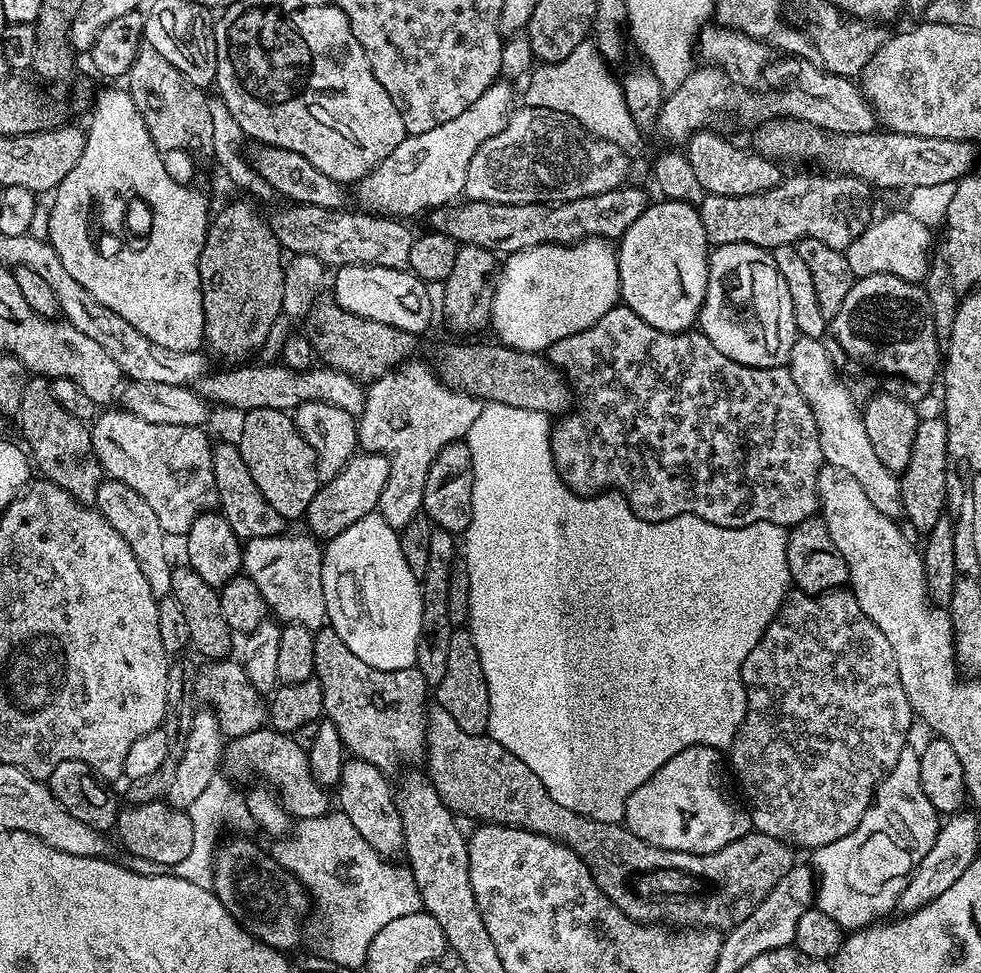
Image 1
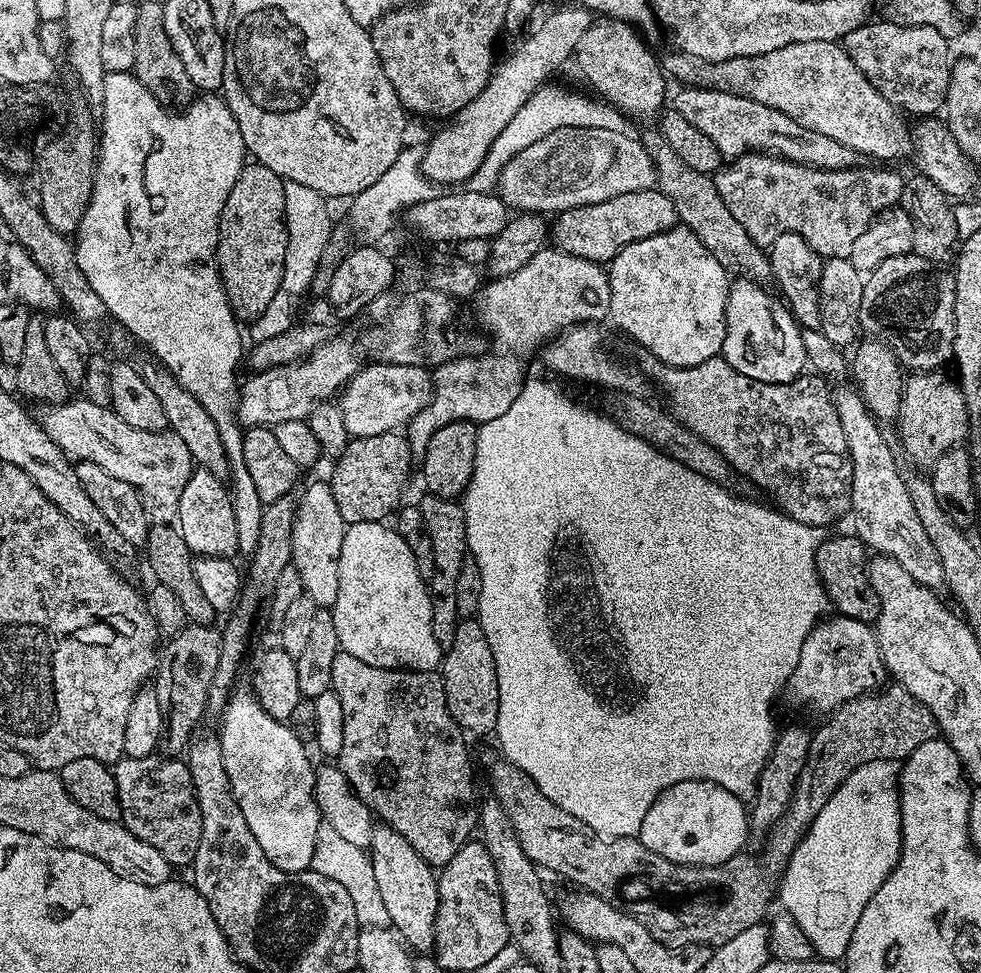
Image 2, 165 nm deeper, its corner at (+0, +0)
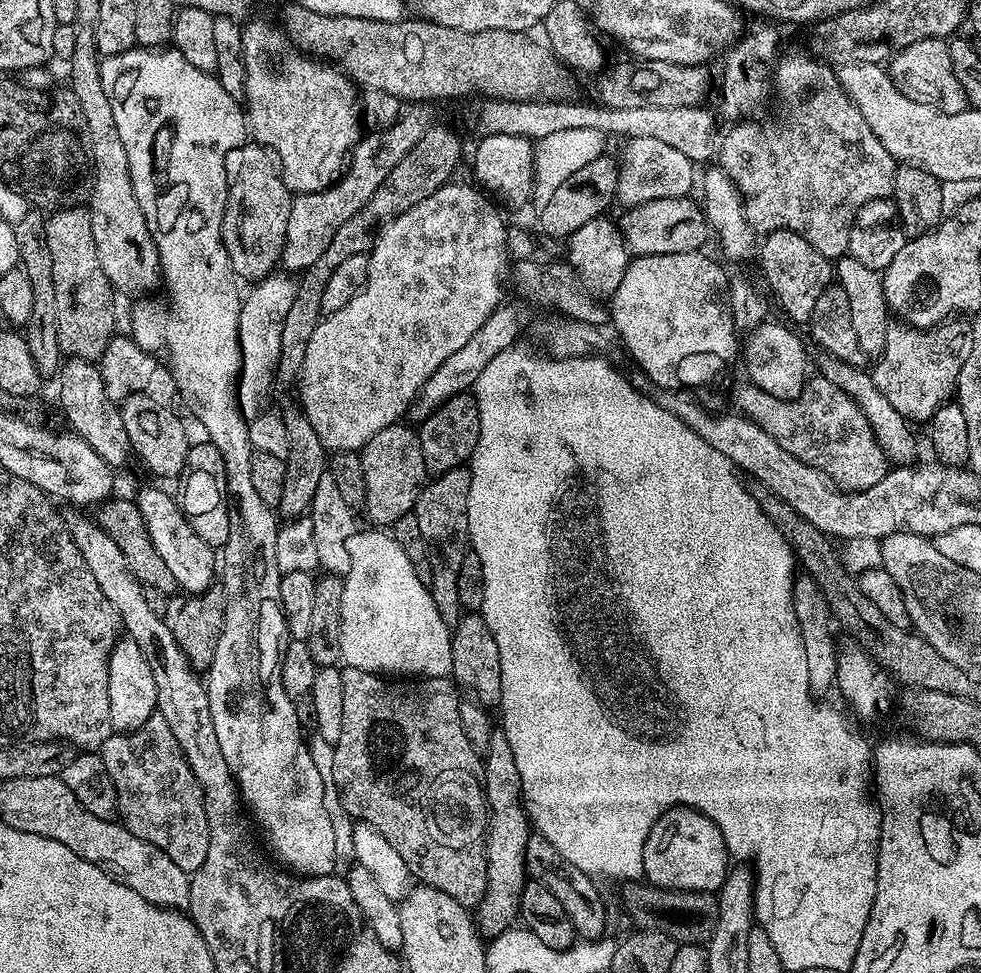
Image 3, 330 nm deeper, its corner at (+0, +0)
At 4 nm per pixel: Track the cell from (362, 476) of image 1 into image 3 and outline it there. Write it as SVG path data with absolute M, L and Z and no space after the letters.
M397 422L378 430L370 442L359 453L362 472L365 475L366 496L363 511L373 520L373 525L390 526L408 512L413 511L422 494L430 473L422 458L422 446L415 427L407 428L404 422Z

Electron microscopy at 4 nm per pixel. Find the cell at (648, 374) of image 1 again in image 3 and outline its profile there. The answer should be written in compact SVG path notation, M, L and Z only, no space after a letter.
M823 374L813 375L793 400L774 398L774 394L766 394L766 390L762 390L757 384L744 382L736 392L736 404L740 407L737 409L759 428L764 428L766 434L770 434L770 438L774 438L774 442L778 442L778 446L786 450L786 454L794 454L794 458L806 462L806 466L822 470L822 474L826 474L842 489L861 492L870 486L878 486L878 482L882 482L882 478L886 478L890 471L890 462L858 402L838 390L838 386L834 386L834 382L827 380Z

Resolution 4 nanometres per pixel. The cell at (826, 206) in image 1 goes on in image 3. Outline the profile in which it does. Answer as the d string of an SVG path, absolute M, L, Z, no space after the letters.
M796 52L784 61L781 59L774 68L774 96L784 100L788 114L774 124L735 123L738 125L725 136L723 133L719 141L718 164L738 186L753 233L794 230L794 234L802 234L818 254L832 262L847 253L850 234L857 223L856 215L867 204L893 195L898 162L890 150L882 146L878 134L874 134L866 118L862 118L862 110L840 85L837 69L804 52Z

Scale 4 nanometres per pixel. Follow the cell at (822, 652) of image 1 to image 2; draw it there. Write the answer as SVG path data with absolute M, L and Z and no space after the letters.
M832 614L817 624L806 638L798 666L788 679L787 687L796 691L802 703L821 708L824 714L828 714L847 700L877 691L885 680L884 659L873 625L863 624L849 616Z

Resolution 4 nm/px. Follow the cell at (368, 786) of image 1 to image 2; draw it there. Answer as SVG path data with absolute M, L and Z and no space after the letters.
M383 822L377 823L370 834L370 846L366 849L372 857L372 865L374 866L374 878L378 882L378 891L382 894L382 902L386 905L386 914L388 915L388 924L398 933L401 940L413 953L419 954L433 947L436 938L436 915L438 914L438 886L436 885L438 876L431 864L427 864L418 854L418 850L414 850L414 846L410 846L410 842L406 842L406 838L402 838L402 834L398 834L398 830L394 830L388 824Z

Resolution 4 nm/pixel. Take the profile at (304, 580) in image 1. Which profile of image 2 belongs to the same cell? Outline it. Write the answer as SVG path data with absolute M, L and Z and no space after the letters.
M327 479L316 480L300 496L300 508L296 512L296 521L292 531L292 563L291 567L298 570L304 583L304 591L315 603L317 609L331 609L338 598L338 558L342 554L342 538L344 537L345 522L338 504L334 502L331 483Z

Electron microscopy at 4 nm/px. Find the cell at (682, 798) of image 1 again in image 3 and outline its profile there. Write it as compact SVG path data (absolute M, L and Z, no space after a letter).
M667 808L654 822L650 834L646 838L646 846L642 850L644 876L647 883L656 888L669 888L675 892L710 892L719 893L730 871L728 847L722 838L722 830L706 814L697 808Z

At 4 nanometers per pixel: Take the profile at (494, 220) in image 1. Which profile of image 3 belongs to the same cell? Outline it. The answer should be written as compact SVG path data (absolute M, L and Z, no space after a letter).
M658 198L645 204L638 204L627 209L628 214L621 218L619 229L628 246L629 253L636 256L650 254L686 254L701 251L710 240L708 219L704 217L704 209L692 198Z

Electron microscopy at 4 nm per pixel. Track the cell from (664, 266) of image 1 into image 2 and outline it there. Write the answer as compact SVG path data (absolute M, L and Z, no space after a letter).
M677 226L654 238L632 242L607 265L610 282L611 323L616 323L632 340L637 340L649 356L675 368L698 366L710 358L721 355L726 338L726 302L730 287L730 273L698 242L698 234L689 228Z

